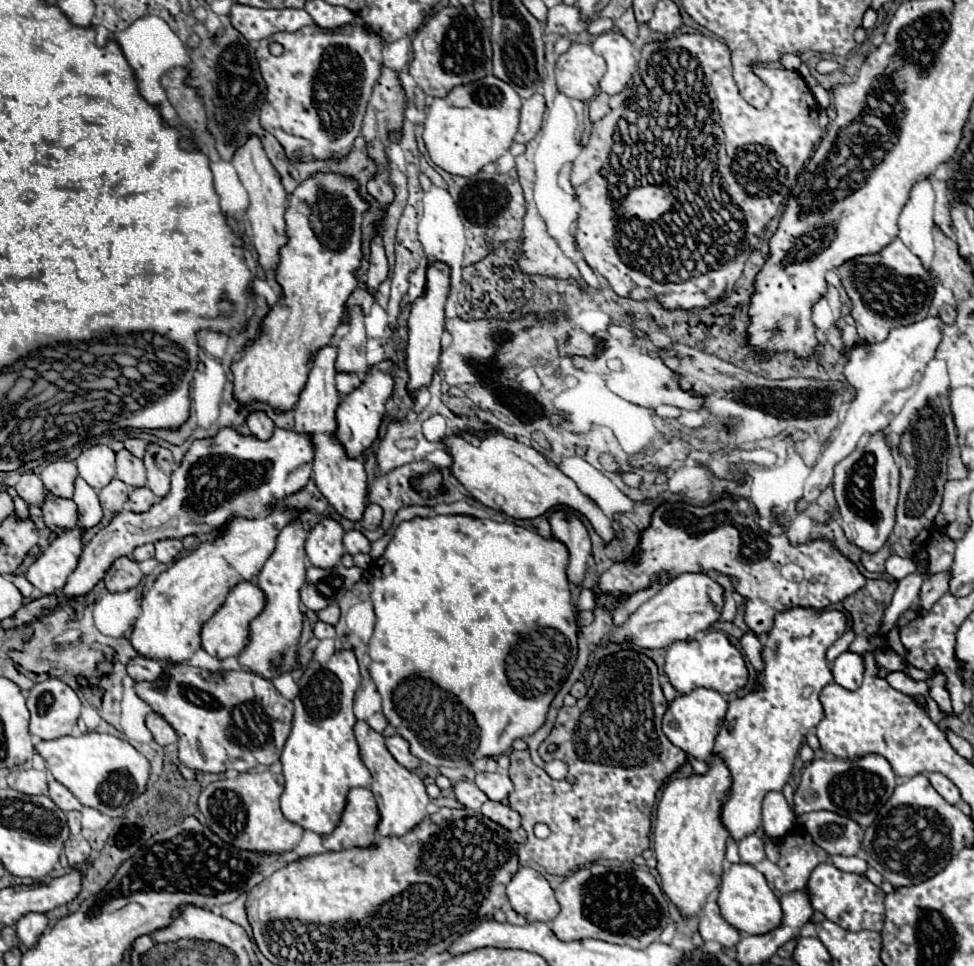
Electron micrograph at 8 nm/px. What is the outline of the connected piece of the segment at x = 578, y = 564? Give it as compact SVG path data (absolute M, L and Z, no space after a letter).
M554 509L550 513L550 525L552 535L560 539L568 551L570 551L570 563L568 563L568 579L576 585L582 583L586 573L586 559L590 555L590 537L584 527L584 523L570 511Z

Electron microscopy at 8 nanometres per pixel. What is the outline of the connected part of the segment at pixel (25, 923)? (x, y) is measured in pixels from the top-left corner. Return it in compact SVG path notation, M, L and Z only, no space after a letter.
M26 913L24 917L18 919L16 933L18 933L18 939L26 947L32 947L32 945L36 945L38 937L44 933L46 927L48 927L46 915L42 915L42 913Z

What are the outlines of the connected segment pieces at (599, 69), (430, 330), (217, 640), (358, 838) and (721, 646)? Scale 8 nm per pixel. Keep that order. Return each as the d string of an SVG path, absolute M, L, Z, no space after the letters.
M572 43L556 61L556 83L560 93L588 101L598 91L598 81L606 71L606 61L590 45Z
M434 263L428 269L428 287L426 293L412 303L412 313L408 317L408 351L406 351L406 365L410 373L408 381L408 391L418 393L422 385L428 385L432 379L432 373L438 365L440 359L440 335L444 331L444 303L448 295L448 285L450 285L450 269L442 263Z
M252 581L238 583L230 591L230 595L222 603L222 607L204 623L204 627L202 627L202 647L218 659L238 657L248 647L250 623L264 611L264 607L266 607L266 593L258 585L254 585Z
M354 787L348 793L342 817L330 835L322 835L322 845L328 851L344 851L350 847L368 847L376 841L378 807L370 789Z
M708 631L702 639L676 641L666 649L664 673L678 693L690 693L694 687L708 687L720 693L734 693L748 683L748 669L742 653L720 631Z

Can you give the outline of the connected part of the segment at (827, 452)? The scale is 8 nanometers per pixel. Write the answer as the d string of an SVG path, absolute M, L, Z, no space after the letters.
M938 315L926 317L922 321L914 321L902 327L896 327L888 333L882 343L862 343L848 353L848 361L844 367L844 377L848 385L854 389L854 401L850 403L834 439L828 447L824 447L818 454L814 469L804 483L804 497L798 503L798 509L804 511L824 487L832 483L834 465L848 457L860 437L864 433L878 433L890 425L890 421L902 411L904 403L918 391L926 363L934 357L940 341L942 341L942 319Z

